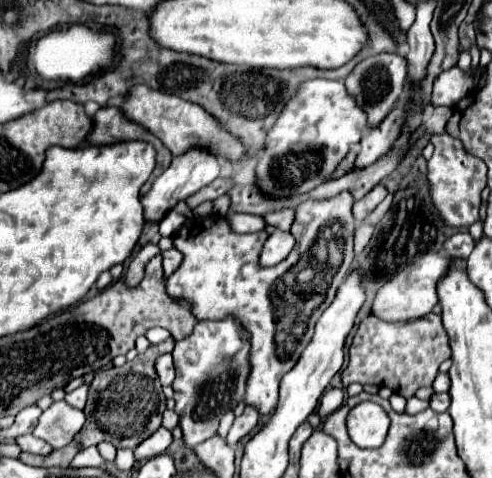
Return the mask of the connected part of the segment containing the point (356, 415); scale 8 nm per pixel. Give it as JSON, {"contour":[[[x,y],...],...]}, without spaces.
{"contour":[[[371,401],[359,403],[347,417],[347,431],[349,437],[359,445],[359,447],[369,447],[375,449],[379,447],[389,429],[389,417],[387,413]]]}

